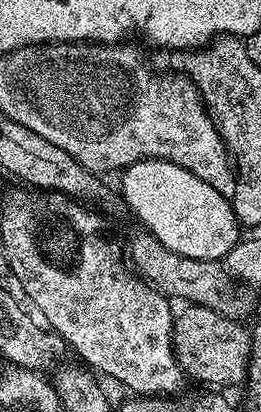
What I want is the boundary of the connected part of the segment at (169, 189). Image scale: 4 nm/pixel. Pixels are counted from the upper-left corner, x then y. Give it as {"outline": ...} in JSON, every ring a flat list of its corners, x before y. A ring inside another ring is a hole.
{"outline":[[148,157,145,161,138,161,122,170,123,189,121,196,124,206,143,224,142,228,155,237,169,251,177,255,185,255,189,259,205,259,219,261,227,256,241,240,241,226,235,218,231,204,222,197,216,189,209,187,205,179,197,179,193,171,181,167,177,163,162,161,156,157]]}

